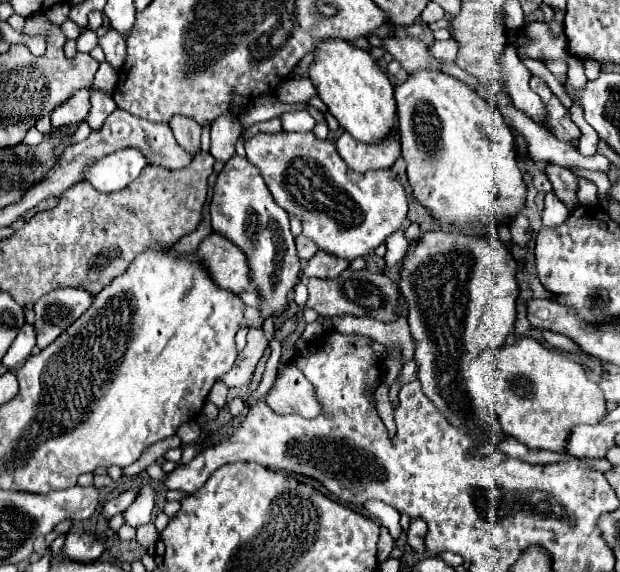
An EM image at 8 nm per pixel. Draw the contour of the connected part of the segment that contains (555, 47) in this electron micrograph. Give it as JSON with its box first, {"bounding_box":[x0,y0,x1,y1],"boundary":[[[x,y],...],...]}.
{"bounding_box":[518,22,568,60],"boundary":[[[532,22],[526,26],[526,34],[530,36],[530,44],[518,48],[520,54],[528,54],[532,58],[548,56],[568,60],[568,48],[564,48],[564,34],[552,36],[544,22]]]}

